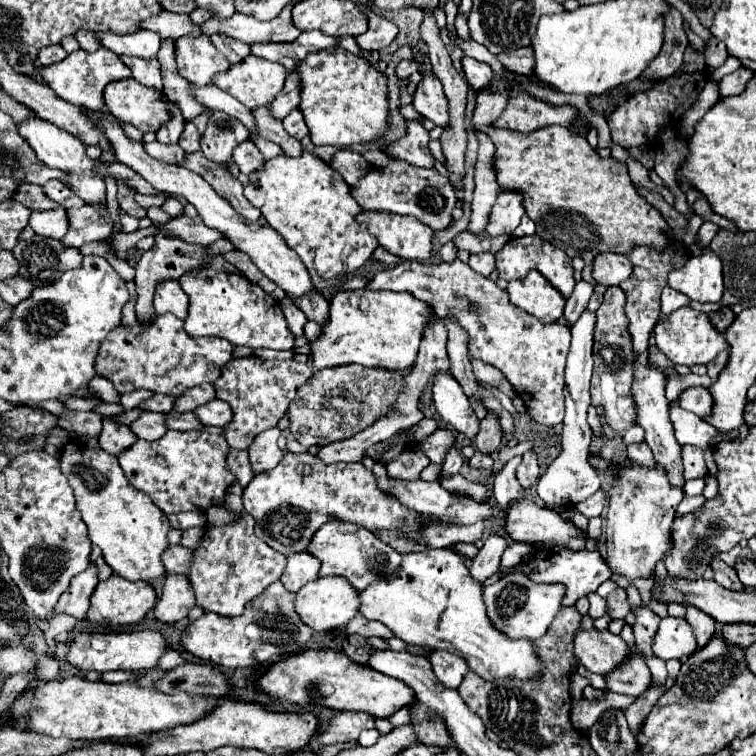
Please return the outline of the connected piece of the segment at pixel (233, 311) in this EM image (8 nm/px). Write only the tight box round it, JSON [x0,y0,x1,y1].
[178,268,294,348]

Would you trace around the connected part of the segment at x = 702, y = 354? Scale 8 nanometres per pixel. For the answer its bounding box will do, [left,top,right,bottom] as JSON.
[654,306,728,366]

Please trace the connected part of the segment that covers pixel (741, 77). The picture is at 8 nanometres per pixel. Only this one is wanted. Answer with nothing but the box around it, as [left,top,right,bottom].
[718,68,754,98]

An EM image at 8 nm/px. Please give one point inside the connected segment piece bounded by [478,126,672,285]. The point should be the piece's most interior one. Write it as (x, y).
(584, 204)

